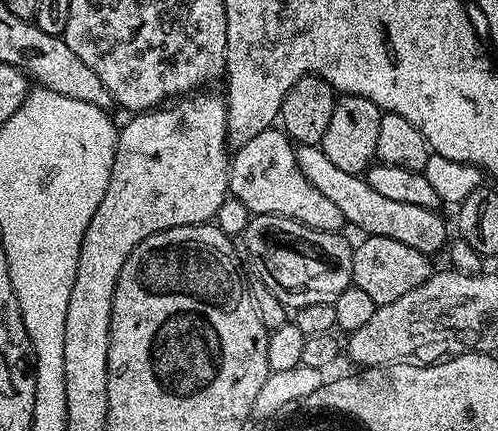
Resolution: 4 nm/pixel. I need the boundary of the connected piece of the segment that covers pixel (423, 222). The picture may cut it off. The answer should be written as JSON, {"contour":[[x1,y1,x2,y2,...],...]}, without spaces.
{"contour":[[296,145,297,168,305,175,305,180,313,184,313,188,321,191,334,206,341,211,344,223,348,227,356,226,367,236,385,236,389,240,397,240,400,244,409,244,409,248,417,248,417,252,428,256,435,253,447,242,447,222,439,210,420,208,417,204,404,204,398,200,388,200,369,188,366,177,341,172,341,168,329,161,322,145]]}

